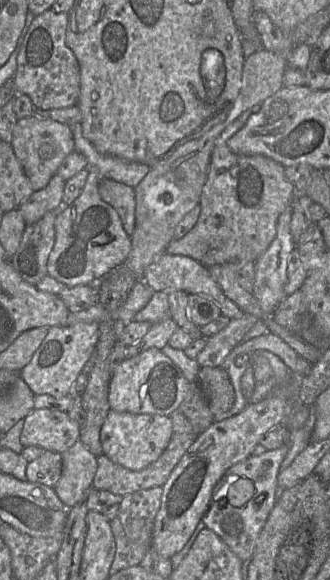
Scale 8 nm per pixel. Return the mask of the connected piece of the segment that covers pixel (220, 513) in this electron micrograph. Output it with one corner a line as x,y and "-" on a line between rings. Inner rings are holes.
286,444
278,449
267,450
260,455
249,456
230,467
213,489
211,502
202,521
208,529
214,531
230,547
242,562
252,558
258,537
275,506
277,478
288,451
289,447
-
236,478
250,479
255,486
254,495
242,507
230,505
226,497
231,482

